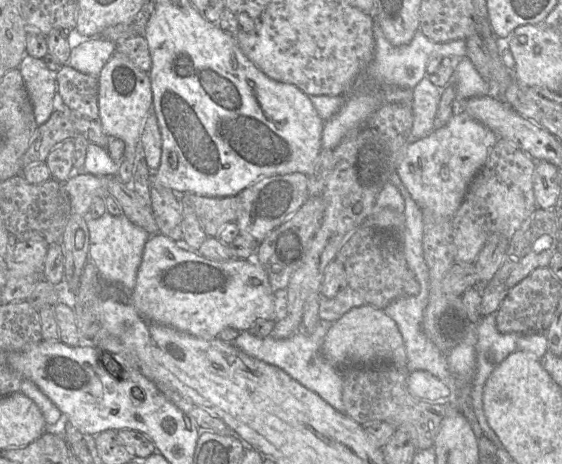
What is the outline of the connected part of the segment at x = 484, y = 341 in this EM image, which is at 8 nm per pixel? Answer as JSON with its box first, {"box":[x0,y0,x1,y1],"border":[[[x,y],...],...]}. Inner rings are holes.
{"box":[471,313,520,446],"border":[[[496,313],[482,317],[475,326],[476,371],[472,382],[471,401],[483,436],[496,446],[503,446],[495,432],[488,424],[483,408],[483,390],[485,383],[494,369],[511,353],[517,350],[520,334],[502,334],[496,327]],[[493,355],[493,361],[489,356]]]}

